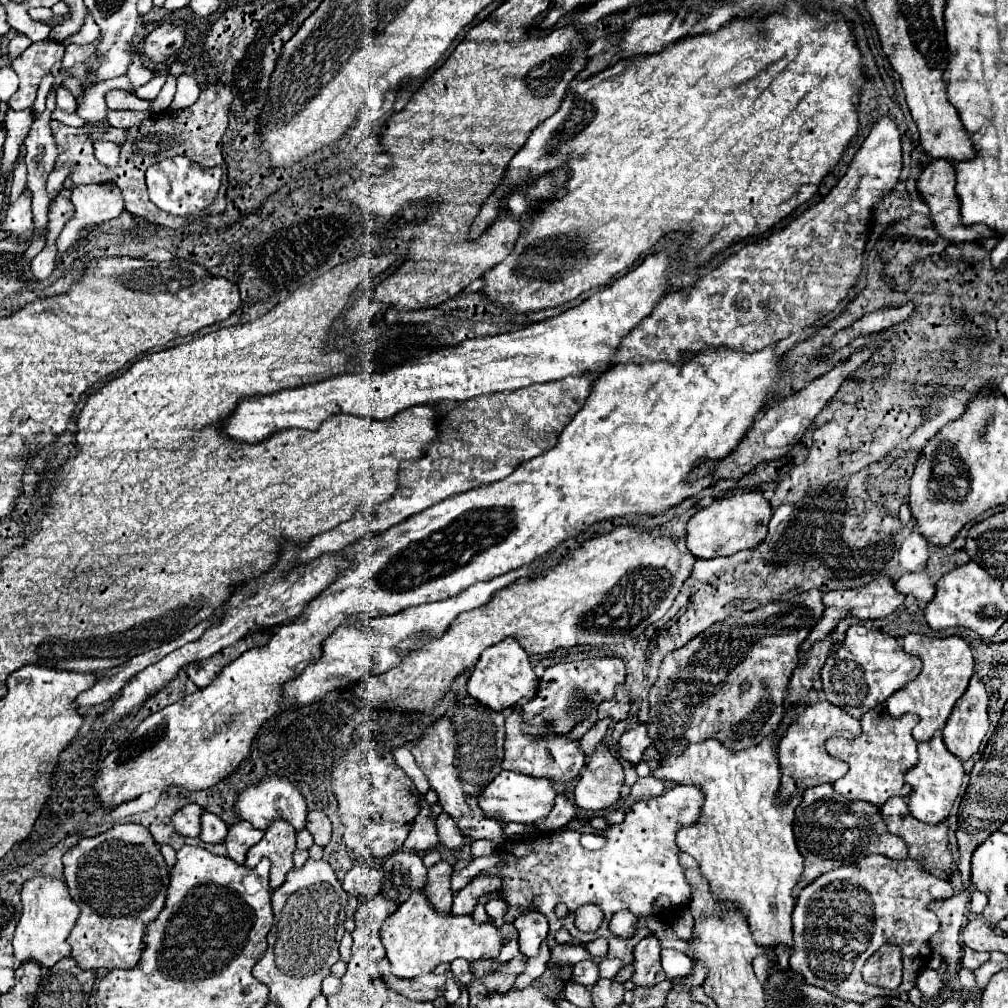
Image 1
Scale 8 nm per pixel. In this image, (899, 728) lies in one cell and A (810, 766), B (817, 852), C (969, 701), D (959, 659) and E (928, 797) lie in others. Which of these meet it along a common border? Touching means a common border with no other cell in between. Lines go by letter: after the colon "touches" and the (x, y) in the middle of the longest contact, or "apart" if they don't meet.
A: touches (838, 758)
B: touches (854, 801)
C: apart
D: touches (903, 715)
E: touches (910, 769)

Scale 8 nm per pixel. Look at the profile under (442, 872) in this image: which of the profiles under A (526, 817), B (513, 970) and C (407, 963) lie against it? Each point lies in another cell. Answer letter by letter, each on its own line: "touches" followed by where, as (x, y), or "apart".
A: apart
B: apart
C: touches (431, 905)

